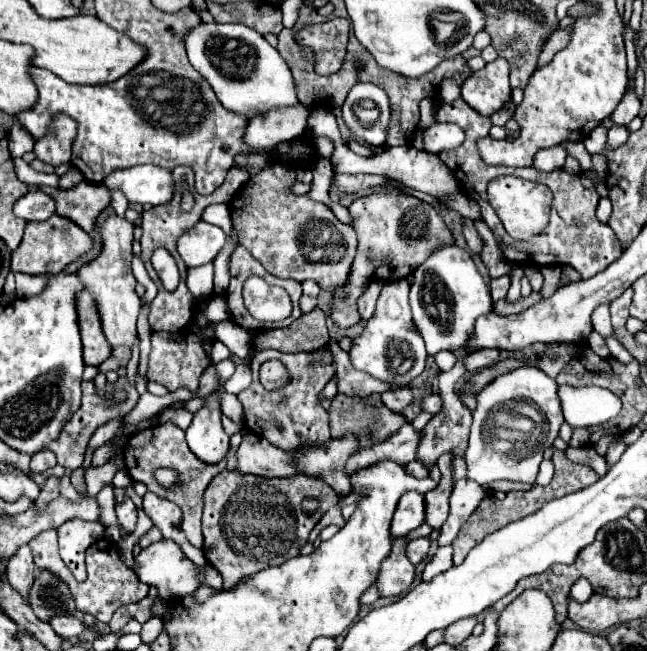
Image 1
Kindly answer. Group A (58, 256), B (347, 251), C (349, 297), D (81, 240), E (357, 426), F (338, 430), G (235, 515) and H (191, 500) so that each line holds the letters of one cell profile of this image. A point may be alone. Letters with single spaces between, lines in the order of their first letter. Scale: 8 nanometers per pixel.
A D
B
C
E F
G
H

